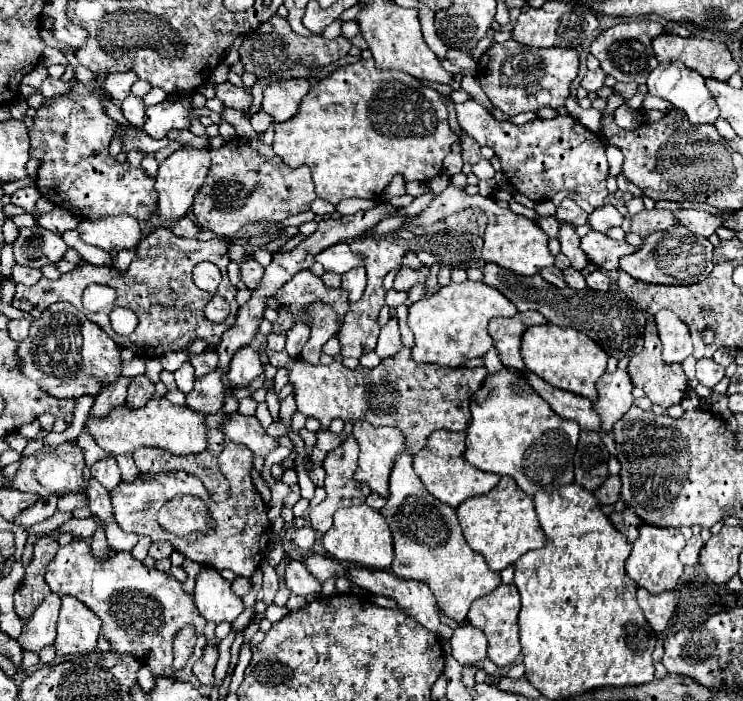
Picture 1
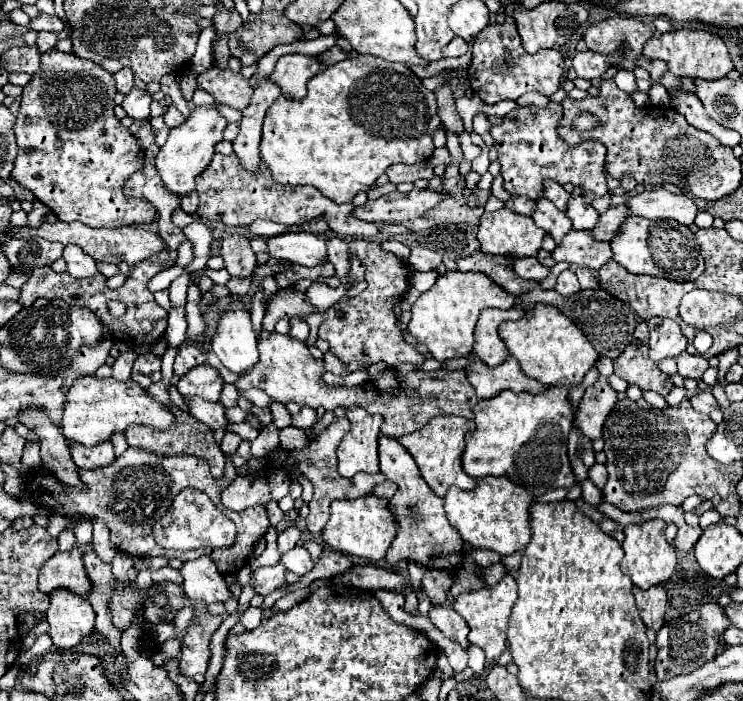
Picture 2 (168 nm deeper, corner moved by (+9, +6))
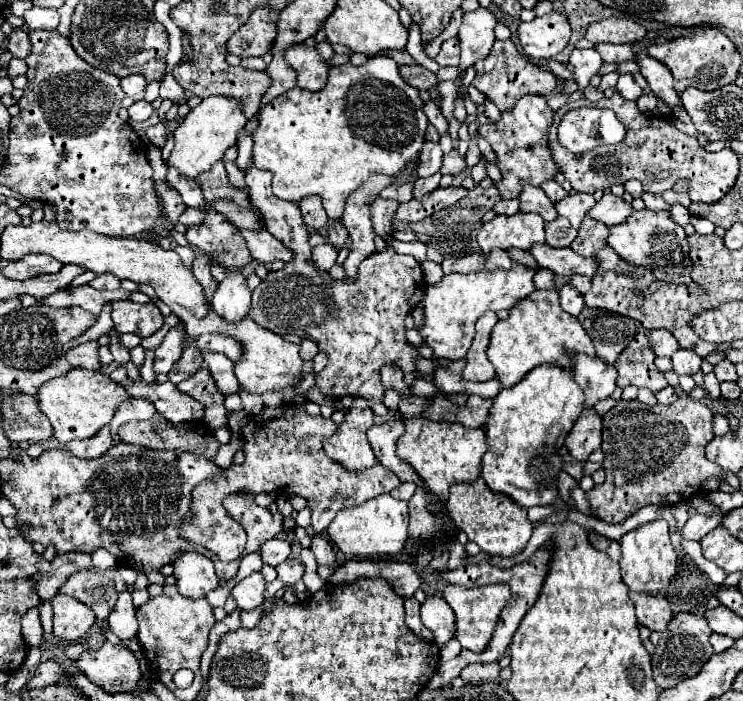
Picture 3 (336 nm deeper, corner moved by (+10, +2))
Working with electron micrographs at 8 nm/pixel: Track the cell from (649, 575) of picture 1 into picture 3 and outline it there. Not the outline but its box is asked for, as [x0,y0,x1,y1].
[620,520,678,594]

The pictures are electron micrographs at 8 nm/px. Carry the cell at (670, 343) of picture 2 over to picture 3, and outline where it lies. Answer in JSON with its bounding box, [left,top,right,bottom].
[650,330,680,356]

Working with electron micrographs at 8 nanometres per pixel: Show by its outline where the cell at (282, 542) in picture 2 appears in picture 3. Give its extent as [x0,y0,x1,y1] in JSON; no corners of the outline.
[260,538,292,566]

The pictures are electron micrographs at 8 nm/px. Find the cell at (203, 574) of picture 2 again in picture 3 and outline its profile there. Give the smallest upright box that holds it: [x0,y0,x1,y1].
[172,552,218,598]

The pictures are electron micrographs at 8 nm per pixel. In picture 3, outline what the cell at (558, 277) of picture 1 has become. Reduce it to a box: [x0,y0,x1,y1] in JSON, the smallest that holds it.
[484,250,510,272]

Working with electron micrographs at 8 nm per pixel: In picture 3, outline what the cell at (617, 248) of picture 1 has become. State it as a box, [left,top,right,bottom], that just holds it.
[530,244,596,278]

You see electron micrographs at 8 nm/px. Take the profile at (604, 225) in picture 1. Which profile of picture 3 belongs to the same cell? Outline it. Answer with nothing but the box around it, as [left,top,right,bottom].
[554,194,594,228]

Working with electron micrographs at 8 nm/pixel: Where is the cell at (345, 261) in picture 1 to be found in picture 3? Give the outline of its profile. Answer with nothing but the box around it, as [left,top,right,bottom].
[240,232,292,264]

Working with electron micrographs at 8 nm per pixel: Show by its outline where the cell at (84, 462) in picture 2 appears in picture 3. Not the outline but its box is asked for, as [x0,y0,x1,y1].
[66,424,112,458]

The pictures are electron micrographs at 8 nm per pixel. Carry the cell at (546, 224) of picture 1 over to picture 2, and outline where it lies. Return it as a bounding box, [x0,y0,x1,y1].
[505,196,535,216]

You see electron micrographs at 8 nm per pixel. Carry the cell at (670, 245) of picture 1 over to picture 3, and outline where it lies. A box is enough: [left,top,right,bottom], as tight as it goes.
[608,210,690,284]

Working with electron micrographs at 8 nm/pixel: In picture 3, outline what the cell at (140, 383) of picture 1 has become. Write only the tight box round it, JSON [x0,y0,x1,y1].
[154,324,188,374]

